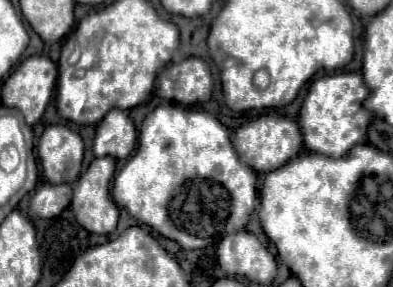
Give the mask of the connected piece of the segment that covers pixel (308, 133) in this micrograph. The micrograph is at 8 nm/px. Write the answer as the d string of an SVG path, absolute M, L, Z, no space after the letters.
M361 73L317 75L309 83L299 111L299 127L305 147L327 157L343 157L353 145L363 141L371 119L371 113L363 107L367 95L369 89L365 87Z

